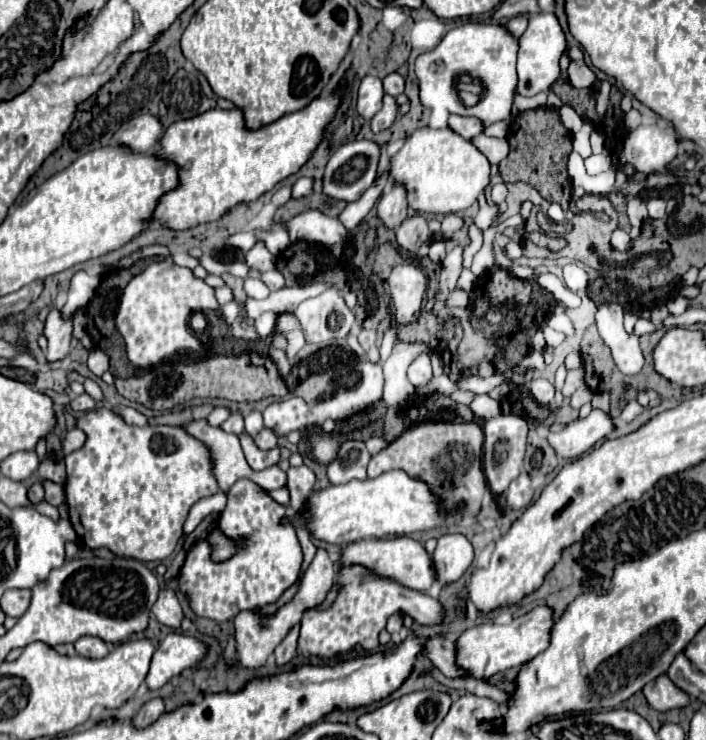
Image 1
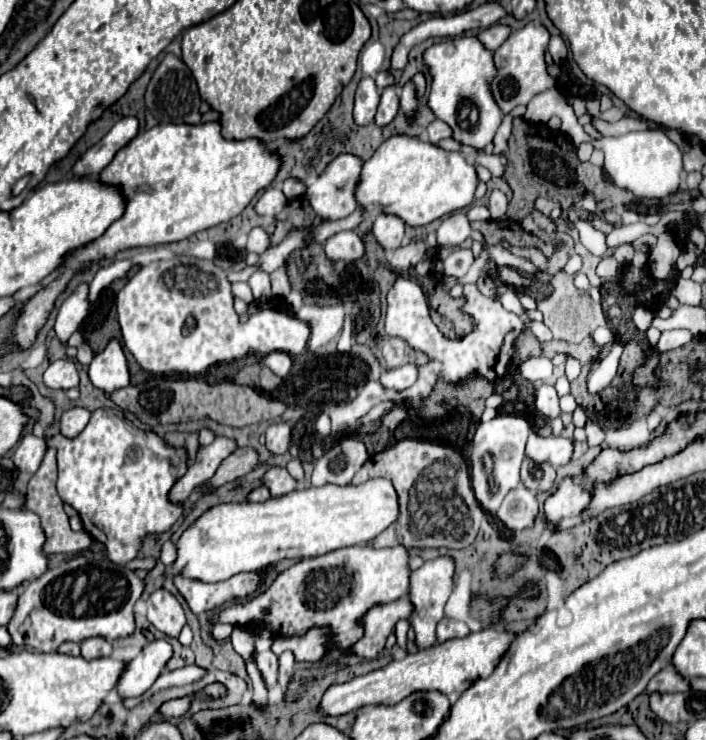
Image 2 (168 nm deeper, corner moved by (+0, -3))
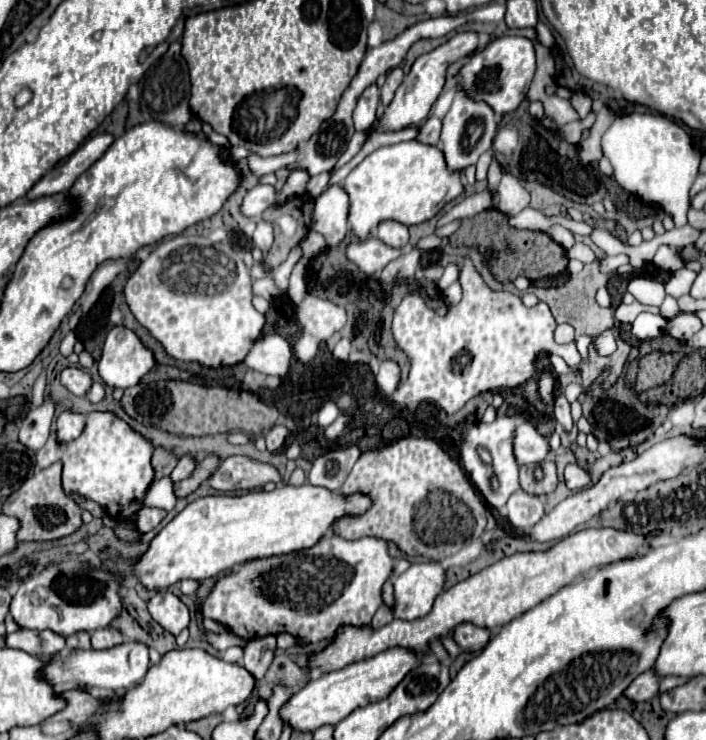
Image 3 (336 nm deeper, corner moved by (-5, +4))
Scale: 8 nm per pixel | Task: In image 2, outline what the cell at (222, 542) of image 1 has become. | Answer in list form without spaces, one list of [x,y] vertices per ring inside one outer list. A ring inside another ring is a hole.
[[[374,478],[360,486],[300,488],[290,494],[268,498],[266,502],[234,502],[208,508],[194,524],[190,524],[176,540],[176,560],[166,568],[166,576],[186,576],[200,582],[222,582],[242,572],[256,572],[286,558],[312,558],[344,546],[366,544],[378,532],[386,530],[398,518],[398,496],[388,480]]]

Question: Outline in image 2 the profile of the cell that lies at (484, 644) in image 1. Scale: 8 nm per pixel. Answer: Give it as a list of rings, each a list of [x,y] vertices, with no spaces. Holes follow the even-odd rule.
[[[486,628],[466,638],[454,638],[444,644],[434,644],[430,648],[418,650],[416,654],[408,654],[404,660],[392,660],[378,670],[330,686],[324,692],[318,710],[324,716],[340,716],[372,704],[392,706],[416,690],[440,690],[444,694],[464,692],[478,676],[488,676],[494,670],[494,664],[498,664],[502,652],[506,652],[506,648],[510,646],[510,640],[512,634]]]

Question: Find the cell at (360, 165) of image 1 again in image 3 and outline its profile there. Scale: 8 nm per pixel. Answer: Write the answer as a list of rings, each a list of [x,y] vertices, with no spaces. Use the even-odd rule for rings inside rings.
[[[341,185],[327,187],[315,201],[313,229],[319,231],[329,247],[339,245],[347,235],[349,197]]]

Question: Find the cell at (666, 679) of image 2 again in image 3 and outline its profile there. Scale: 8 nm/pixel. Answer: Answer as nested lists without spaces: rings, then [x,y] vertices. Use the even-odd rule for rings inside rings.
[[[647,671],[629,685],[625,695],[633,701],[649,701],[651,697],[659,695],[659,681],[661,677],[655,671]]]

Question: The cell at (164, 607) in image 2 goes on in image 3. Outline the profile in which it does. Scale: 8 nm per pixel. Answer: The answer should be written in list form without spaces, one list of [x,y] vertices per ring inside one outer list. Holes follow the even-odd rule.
[[[167,589],[157,591],[149,599],[149,613],[161,627],[165,627],[173,635],[179,635],[189,625],[189,609],[177,595]]]

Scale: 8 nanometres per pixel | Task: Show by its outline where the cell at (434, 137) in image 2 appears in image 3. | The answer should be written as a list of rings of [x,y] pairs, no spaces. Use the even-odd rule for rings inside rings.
[[[429,117],[425,125],[421,125],[421,133],[417,141],[427,143],[427,145],[437,145],[439,143],[439,133],[441,133],[441,119]]]

